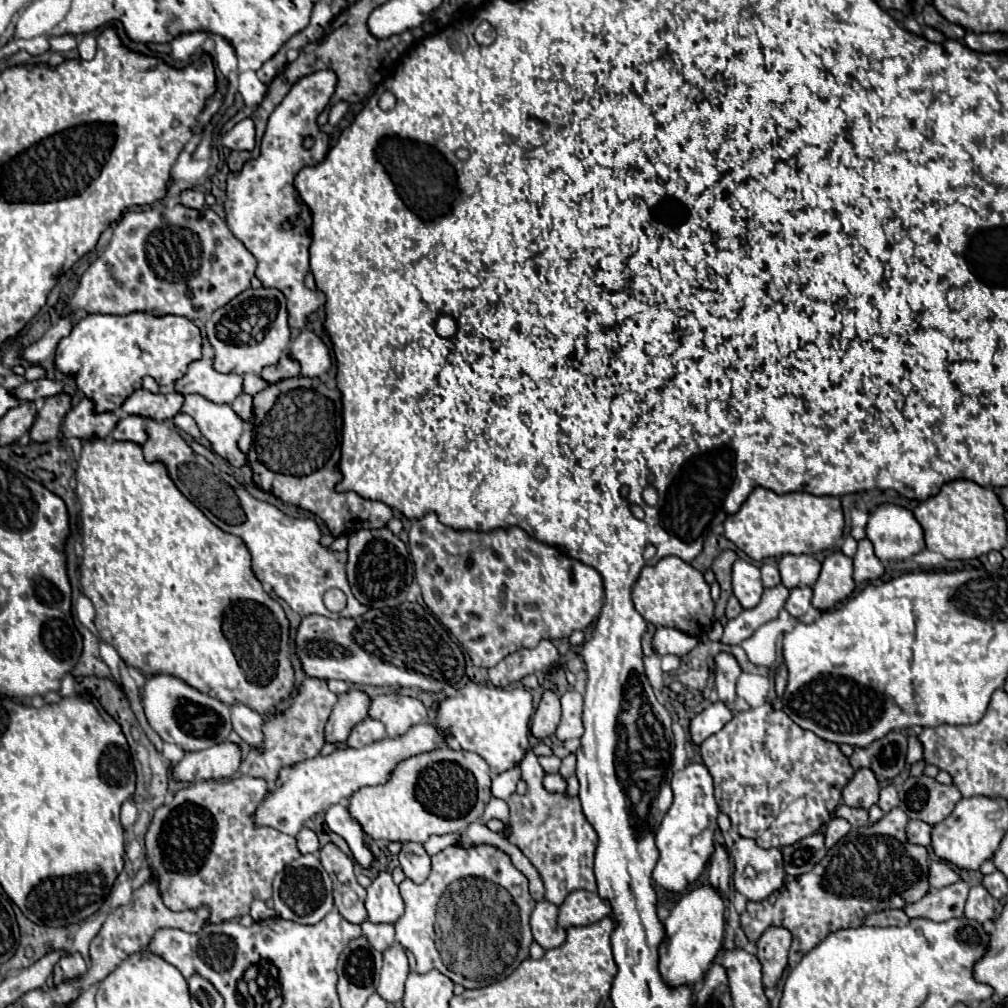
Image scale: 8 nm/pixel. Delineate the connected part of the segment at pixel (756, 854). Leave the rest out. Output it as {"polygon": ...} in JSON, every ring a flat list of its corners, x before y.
{"polygon":[[736,839,730,849,734,859,734,887,750,901,762,901,784,885,780,849,762,849,754,839]]}

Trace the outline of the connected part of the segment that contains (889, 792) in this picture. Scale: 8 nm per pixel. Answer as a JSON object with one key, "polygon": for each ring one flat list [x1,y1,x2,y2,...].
{"polygon":[[892,785,880,789,880,801,878,801,878,807,880,807,884,813,888,813,888,811,894,809,894,807,898,807,898,793,896,793,896,789,894,789]]}

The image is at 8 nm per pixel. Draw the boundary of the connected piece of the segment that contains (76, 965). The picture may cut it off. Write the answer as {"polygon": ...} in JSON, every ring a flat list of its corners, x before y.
{"polygon":[[70,953,66,957,62,957,56,967,54,967,54,985,60,985,64,981,70,981,70,979,76,979,80,975,84,975,88,969,86,969,86,963,82,959,80,953]]}

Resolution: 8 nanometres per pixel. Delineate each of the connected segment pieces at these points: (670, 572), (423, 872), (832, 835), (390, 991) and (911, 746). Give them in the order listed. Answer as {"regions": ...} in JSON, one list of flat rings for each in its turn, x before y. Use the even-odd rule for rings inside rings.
{"regions":[[[664,557,656,565,646,565,632,587,632,601,636,611,654,627,672,627,692,637,708,633,714,621,710,585,698,569,684,563,680,557]],[[404,843,402,851,398,853,398,861,400,861,404,875,410,881,414,883,426,881,430,873,430,857,420,843]],[[840,817,830,819,830,823,826,825,826,831,824,831,824,835,826,835,826,847,830,849,830,847,832,847,836,841,840,841,848,831,850,831,850,823,848,823,846,819,840,819]],[[396,943,384,953,384,967,380,971,378,995,390,1005,398,1005,404,995,404,981,406,981,408,973,410,973,410,969,408,969,406,953]],[[910,739,910,741,908,741,908,757,906,757,906,761,908,761,910,765,914,765,914,763,920,761,920,759,922,759,922,743,916,741,916,739]]]}

